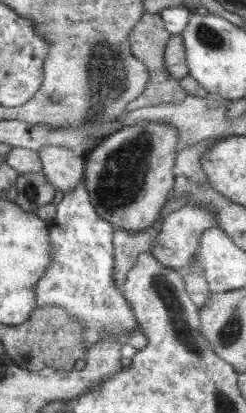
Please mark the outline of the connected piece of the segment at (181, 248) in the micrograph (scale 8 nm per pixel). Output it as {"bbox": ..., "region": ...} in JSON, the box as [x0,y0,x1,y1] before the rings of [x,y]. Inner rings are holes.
{"bbox":[150,202,215,271],"region":[[[195,202],[184,204],[163,218],[160,225],[160,236],[158,240],[154,240],[150,252],[160,264],[182,271],[190,264],[193,254],[198,249],[202,231],[213,226],[215,226],[215,214],[209,208],[205,208],[203,204],[195,204]]]}

